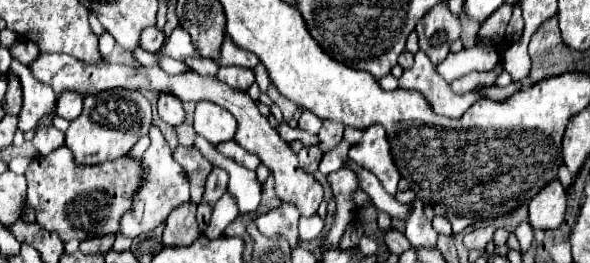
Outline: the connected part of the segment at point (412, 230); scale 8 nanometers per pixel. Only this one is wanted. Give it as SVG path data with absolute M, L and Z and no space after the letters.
M414 200L412 202L414 206L414 214L412 214L412 220L416 218L416 224L408 224L408 240L412 246L436 246L436 238L438 234L434 232L432 224L424 218L424 212L422 212L422 202Z

